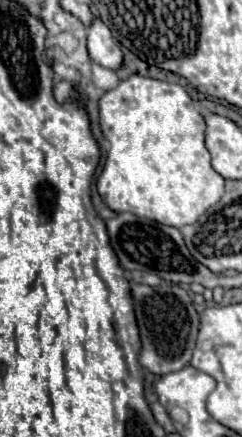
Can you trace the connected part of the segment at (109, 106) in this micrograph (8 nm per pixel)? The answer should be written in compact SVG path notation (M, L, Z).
M132 75L100 99L100 125L110 141L106 165L98 177L98 193L112 211L128 211L162 225L184 227L198 221L224 195L224 179L212 169L210 153L204 145L206 121L194 107L184 87L150 77Z

